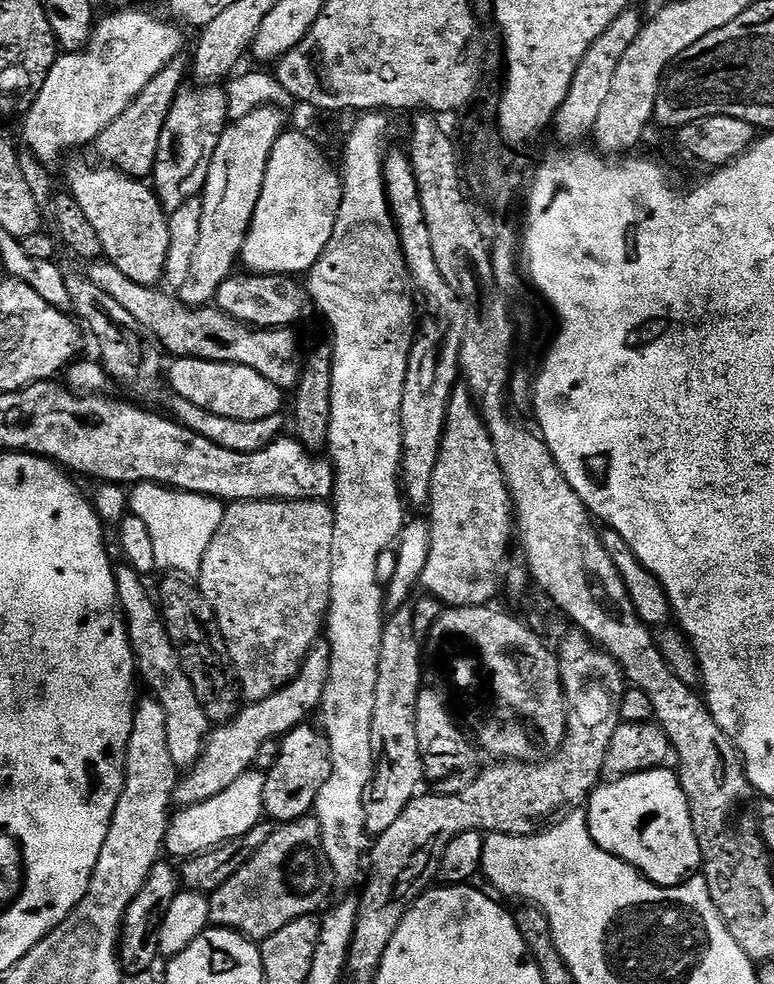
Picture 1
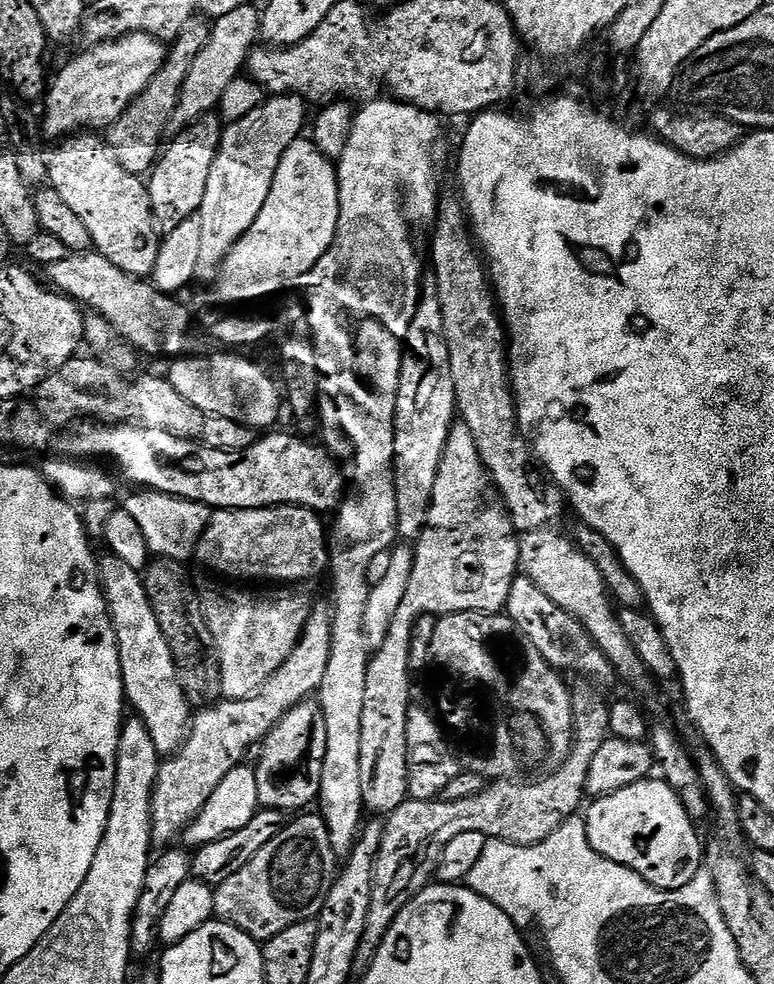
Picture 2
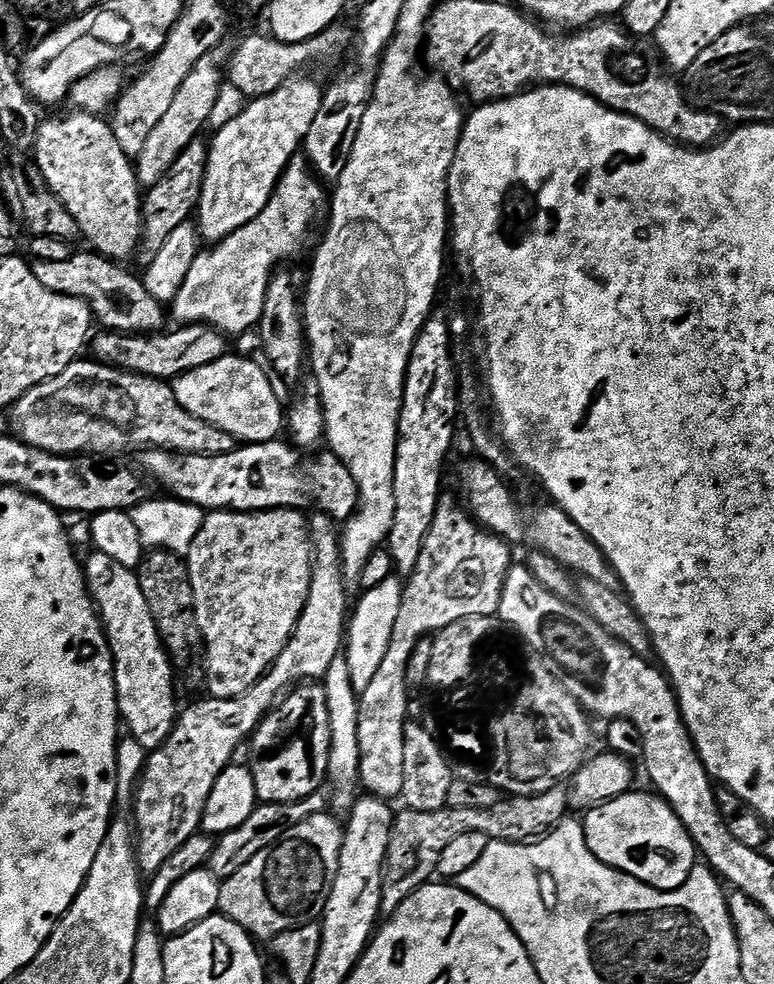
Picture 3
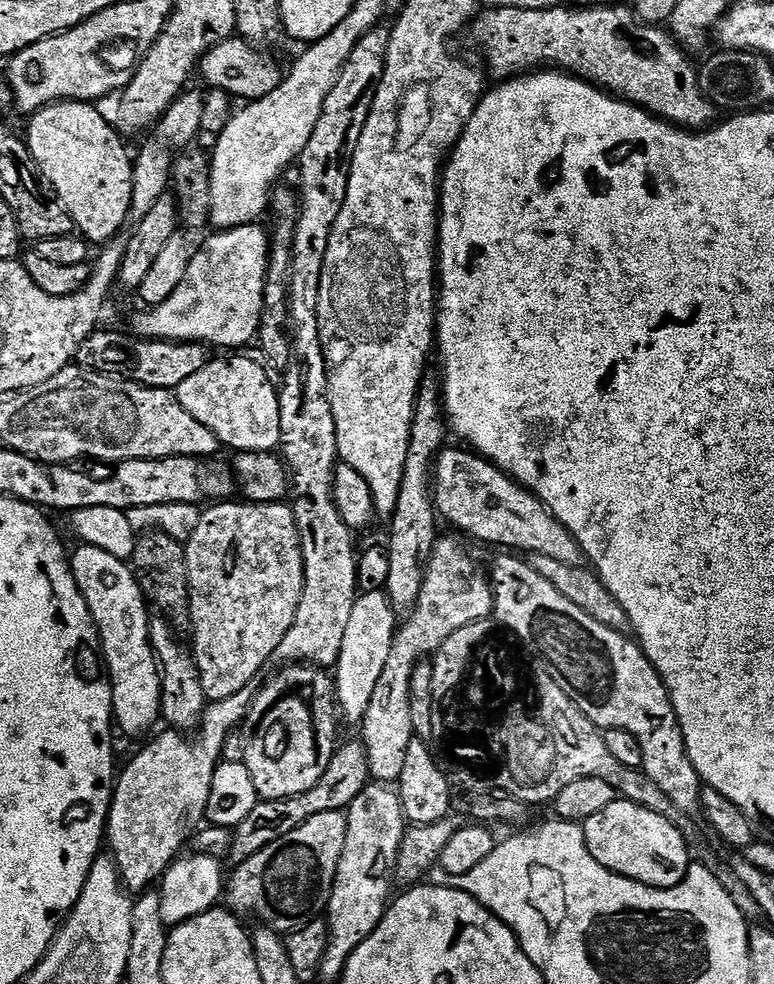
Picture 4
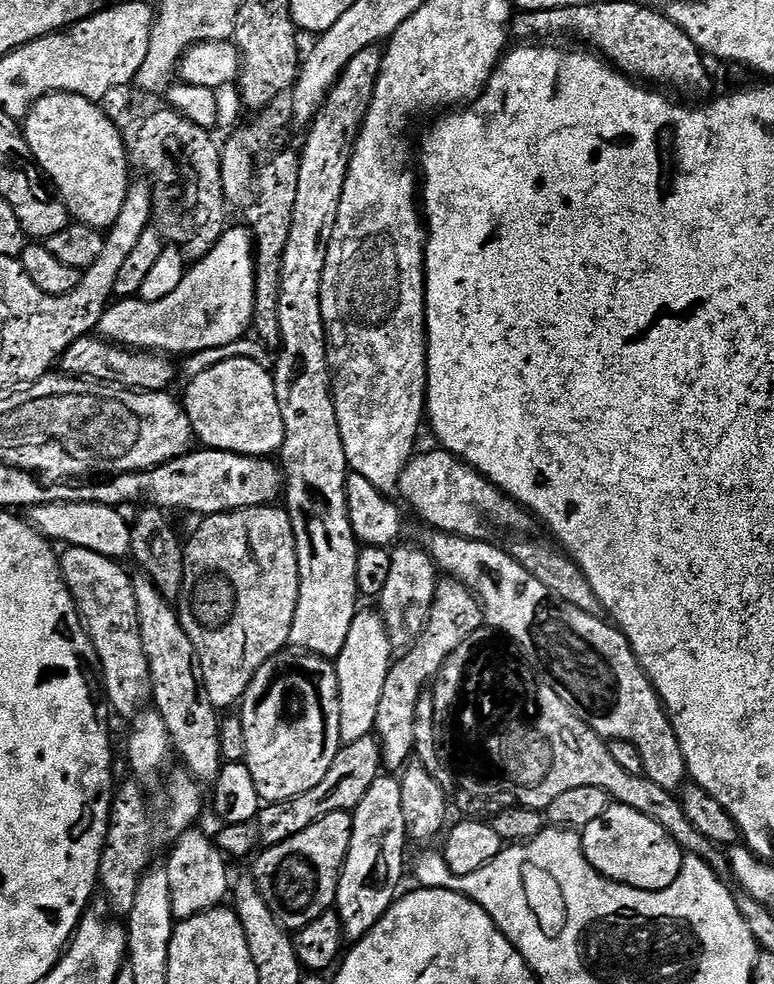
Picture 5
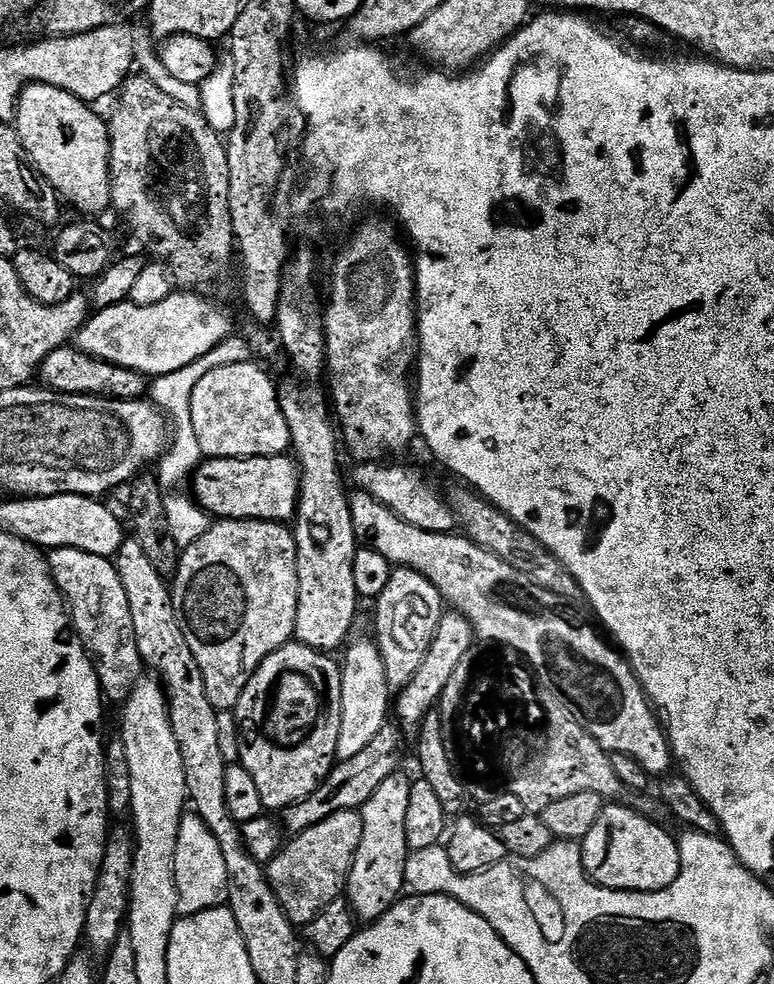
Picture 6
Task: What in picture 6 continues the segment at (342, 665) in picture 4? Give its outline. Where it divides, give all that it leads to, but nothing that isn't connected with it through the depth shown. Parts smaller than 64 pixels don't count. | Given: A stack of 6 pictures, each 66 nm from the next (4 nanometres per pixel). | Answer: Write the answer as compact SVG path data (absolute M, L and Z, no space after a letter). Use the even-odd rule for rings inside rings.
M375 639L349 643L343 653L340 677L342 678L342 722L338 734L337 761L352 758L374 739L374 734L390 720L390 689L386 678L386 666Z

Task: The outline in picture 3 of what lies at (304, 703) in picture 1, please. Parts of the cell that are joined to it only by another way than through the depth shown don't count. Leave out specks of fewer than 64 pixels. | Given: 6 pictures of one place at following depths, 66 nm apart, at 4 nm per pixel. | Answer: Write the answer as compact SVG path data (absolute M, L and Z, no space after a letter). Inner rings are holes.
M316 514L309 519L308 532L312 536L310 594L282 654L278 654L266 674L262 674L250 690L234 698L203 698L185 712L183 709L163 746L147 753L144 772L130 804L136 866L141 873L162 870L166 858L178 854L178 846L201 831L214 782L218 782L221 774L235 761L232 759L240 743L251 737L281 697L301 682L323 681L332 663L341 659L346 644L346 625L350 620L350 589L344 582L340 561L338 524L331 516Z

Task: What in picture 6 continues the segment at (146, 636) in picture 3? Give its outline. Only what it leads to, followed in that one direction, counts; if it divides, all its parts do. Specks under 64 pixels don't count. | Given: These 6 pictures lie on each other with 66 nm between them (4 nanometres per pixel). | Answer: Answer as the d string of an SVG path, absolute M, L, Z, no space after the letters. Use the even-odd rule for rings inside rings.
M54 548L47 553L54 582L64 595L72 626L96 665L100 691L109 701L123 702L142 679L146 665L134 638L134 618L130 618L130 602L126 602L126 586L118 578L115 563L109 557L86 554L86 550Z

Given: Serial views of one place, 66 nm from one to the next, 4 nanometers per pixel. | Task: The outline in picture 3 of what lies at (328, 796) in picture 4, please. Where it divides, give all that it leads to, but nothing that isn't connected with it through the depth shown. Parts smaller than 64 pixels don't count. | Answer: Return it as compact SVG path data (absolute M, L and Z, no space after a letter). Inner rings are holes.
M323 791L315 792L298 802L289 804L257 803L256 809L250 814L250 818L246 818L246 822L242 822L242 826L223 833L216 840L216 849L213 850L212 857L208 859L206 867L209 872L215 874L217 880L226 881L234 874L238 874L238 870L242 870L242 866L246 866L246 862L250 862L250 858L254 858L254 854L266 850L266 846L278 842L278 838L282 838L282 834L286 834L286 830L298 826L298 822L306 822L306 818L310 818L314 814L328 812L329 808L329 797Z

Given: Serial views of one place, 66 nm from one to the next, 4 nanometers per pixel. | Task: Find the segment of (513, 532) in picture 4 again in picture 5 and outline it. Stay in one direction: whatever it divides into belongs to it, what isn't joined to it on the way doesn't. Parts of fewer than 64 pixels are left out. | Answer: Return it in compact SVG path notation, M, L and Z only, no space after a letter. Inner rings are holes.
M435 450L436 452L424 452L413 455L400 475L399 495L404 495L404 500L432 527L436 532L447 532L450 536L465 536L467 540L488 540L492 524L501 528L504 532L520 532L516 534L528 534L534 525L534 520L525 509L521 508L515 500L511 500L507 494L488 481L476 468L465 464L459 456L452 452Z

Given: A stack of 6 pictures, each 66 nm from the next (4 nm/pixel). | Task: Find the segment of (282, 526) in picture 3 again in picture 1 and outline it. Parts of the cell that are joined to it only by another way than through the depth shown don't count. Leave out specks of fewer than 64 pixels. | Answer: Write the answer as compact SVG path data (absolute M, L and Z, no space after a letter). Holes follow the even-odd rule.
M242 500L232 502L224 509L224 517L206 548L202 566L198 573L200 593L210 602L222 630L222 638L228 647L231 671L238 681L243 699L248 702L265 700L280 688L285 688L300 672L300 667L308 659L308 653L316 647L326 628L328 607L330 606L330 574L332 573L332 547L334 546L334 522L336 513L331 503L322 500Z

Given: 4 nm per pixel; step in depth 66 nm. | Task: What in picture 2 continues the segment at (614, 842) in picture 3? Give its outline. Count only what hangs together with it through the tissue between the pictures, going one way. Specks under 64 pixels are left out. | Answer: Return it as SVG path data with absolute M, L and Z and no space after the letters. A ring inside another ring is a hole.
M659 778L639 780L630 786L622 786L622 790L614 790L614 794L595 797L591 803L587 805L588 812L586 808L584 816L588 841L595 852L610 858L610 862L618 862L634 870L634 874L642 877L647 884L653 884L663 892L678 890L690 883L694 877L701 875L706 852L702 844L700 848L700 836L696 833L697 825L682 806L679 794L665 780Z

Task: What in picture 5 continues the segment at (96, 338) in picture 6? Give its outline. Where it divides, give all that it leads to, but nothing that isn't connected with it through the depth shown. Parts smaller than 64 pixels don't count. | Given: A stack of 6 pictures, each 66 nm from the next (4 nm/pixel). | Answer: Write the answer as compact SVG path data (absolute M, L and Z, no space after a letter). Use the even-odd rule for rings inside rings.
M229 227L225 230L215 246L185 271L182 282L178 290L174 290L174 294L166 294L166 298L158 302L120 298L111 306L105 307L104 316L98 325L99 335L105 341L125 350L139 350L144 354L171 354L180 358L211 348L229 346L236 340L245 339L246 333L251 329L254 314L256 257L251 232L247 227L239 227Z

